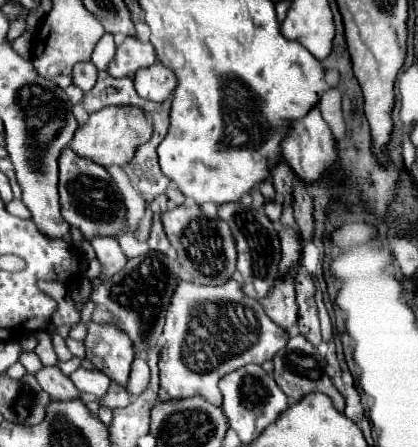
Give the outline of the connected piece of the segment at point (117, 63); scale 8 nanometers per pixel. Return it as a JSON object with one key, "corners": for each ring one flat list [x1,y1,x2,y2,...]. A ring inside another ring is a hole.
{"corners":[[126,37,118,49,114,59,108,63,108,73,112,77,130,77,142,67,150,67,156,63,156,53,150,43,142,43,136,37]]}

